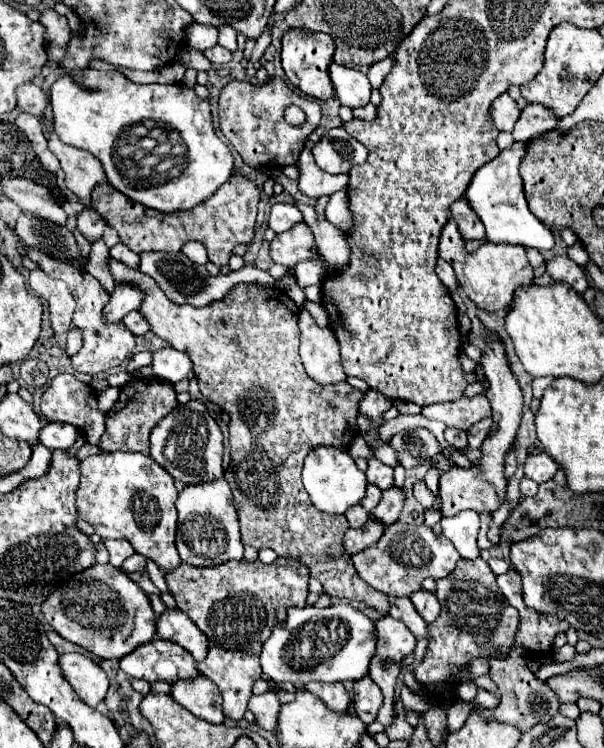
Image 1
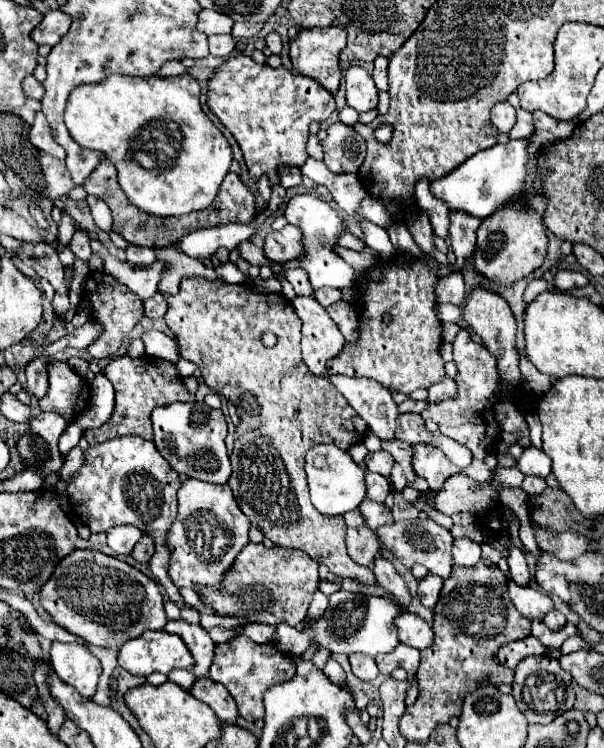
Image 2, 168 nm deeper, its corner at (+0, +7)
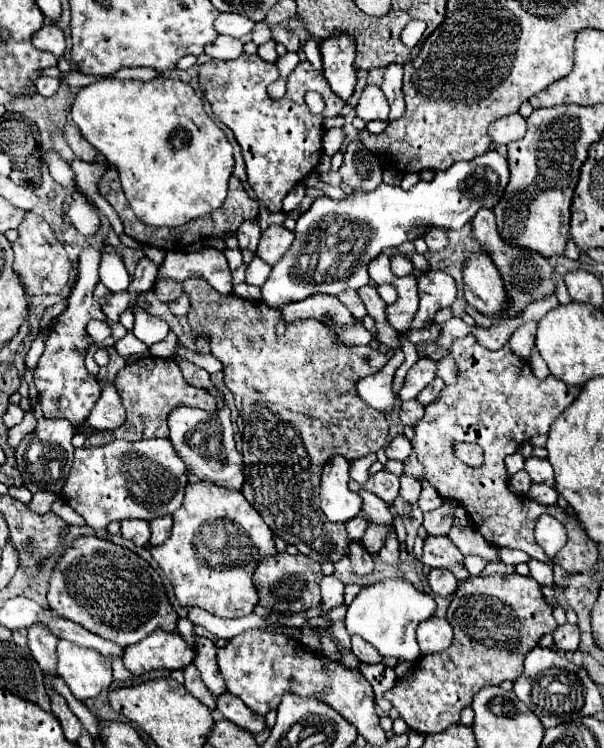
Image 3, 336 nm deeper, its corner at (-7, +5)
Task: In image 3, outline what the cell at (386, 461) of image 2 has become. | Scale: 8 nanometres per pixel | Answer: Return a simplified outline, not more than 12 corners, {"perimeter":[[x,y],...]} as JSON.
{"perimeter":[[398,435],[386,447],[386,457],[406,463],[412,445]]}

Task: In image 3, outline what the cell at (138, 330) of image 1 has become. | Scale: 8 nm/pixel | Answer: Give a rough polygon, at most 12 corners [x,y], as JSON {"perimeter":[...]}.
{"perimeter":[[184,293],[170,301],[168,307],[176,317],[184,317],[190,309],[190,299]]}

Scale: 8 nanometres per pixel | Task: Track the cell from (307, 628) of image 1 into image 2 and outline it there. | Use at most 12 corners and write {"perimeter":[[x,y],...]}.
{"perimeter":[[337,591],[305,629],[279,625],[275,649],[301,657],[391,653],[401,641],[391,597]]}

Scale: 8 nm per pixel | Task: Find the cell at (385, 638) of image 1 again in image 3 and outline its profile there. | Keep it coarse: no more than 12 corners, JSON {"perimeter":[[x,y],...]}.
{"perimeter":[[430,617],[418,625],[422,655],[450,647],[452,627]]}

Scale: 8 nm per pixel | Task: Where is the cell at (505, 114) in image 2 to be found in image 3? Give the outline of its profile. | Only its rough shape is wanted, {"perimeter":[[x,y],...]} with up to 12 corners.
{"perimeter":[[506,115],[490,125],[494,143],[512,143],[524,137],[526,119]]}

